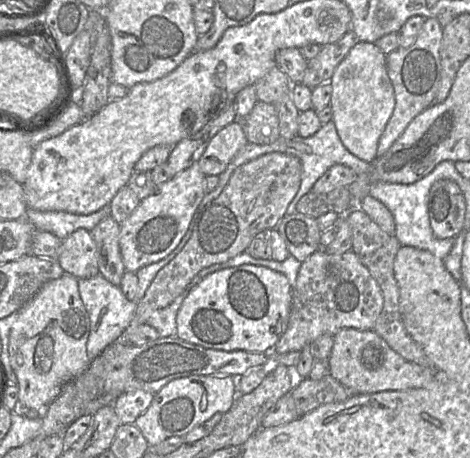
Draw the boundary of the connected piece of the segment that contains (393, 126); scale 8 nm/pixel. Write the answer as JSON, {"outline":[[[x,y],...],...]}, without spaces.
{"outline":[[[425,18],[415,43],[407,48],[398,48],[386,57],[387,73],[394,87],[395,107],[387,125],[379,139],[376,156],[383,155],[396,139],[404,132],[409,123],[427,107],[433,104],[441,80],[440,46],[442,41],[442,27],[436,18]]]}

